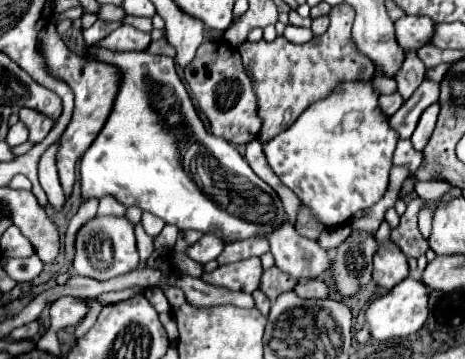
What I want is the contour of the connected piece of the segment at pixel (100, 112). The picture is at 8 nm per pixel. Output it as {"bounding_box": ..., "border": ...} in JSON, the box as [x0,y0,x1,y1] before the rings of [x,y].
{"bounding_box":[39,25,121,195],"border":[[[47,25],[39,33],[39,49],[45,53],[47,65],[51,73],[57,73],[63,81],[69,83],[69,87],[75,93],[75,111],[71,117],[71,123],[67,125],[65,133],[61,135],[61,147],[57,153],[57,169],[59,169],[59,179],[65,189],[65,195],[71,193],[73,181],[75,181],[75,163],[77,159],[89,149],[89,145],[95,141],[95,137],[101,133],[101,127],[107,123],[107,117],[113,109],[113,103],[119,93],[121,85],[121,71],[115,65],[105,65],[105,63],[83,63],[83,59],[75,53],[71,53],[61,37],[55,33],[55,25]]]}

